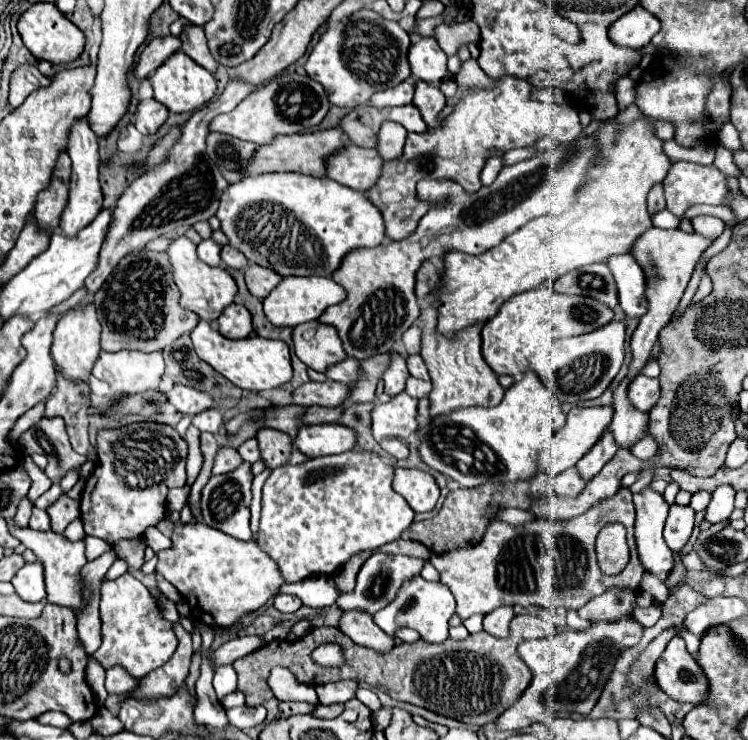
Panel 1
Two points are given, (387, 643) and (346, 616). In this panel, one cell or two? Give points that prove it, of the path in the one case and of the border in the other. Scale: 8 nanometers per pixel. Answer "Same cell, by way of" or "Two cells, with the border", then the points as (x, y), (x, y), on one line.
Same cell, by way of (364, 637)

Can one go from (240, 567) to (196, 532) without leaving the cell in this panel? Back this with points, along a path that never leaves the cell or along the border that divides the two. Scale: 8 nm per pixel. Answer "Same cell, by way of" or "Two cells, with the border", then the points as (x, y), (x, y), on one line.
Same cell, by way of (223, 544)

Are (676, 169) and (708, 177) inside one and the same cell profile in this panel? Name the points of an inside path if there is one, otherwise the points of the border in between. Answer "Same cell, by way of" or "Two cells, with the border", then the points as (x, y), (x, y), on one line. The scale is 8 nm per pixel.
Same cell, by way of (709, 176)

